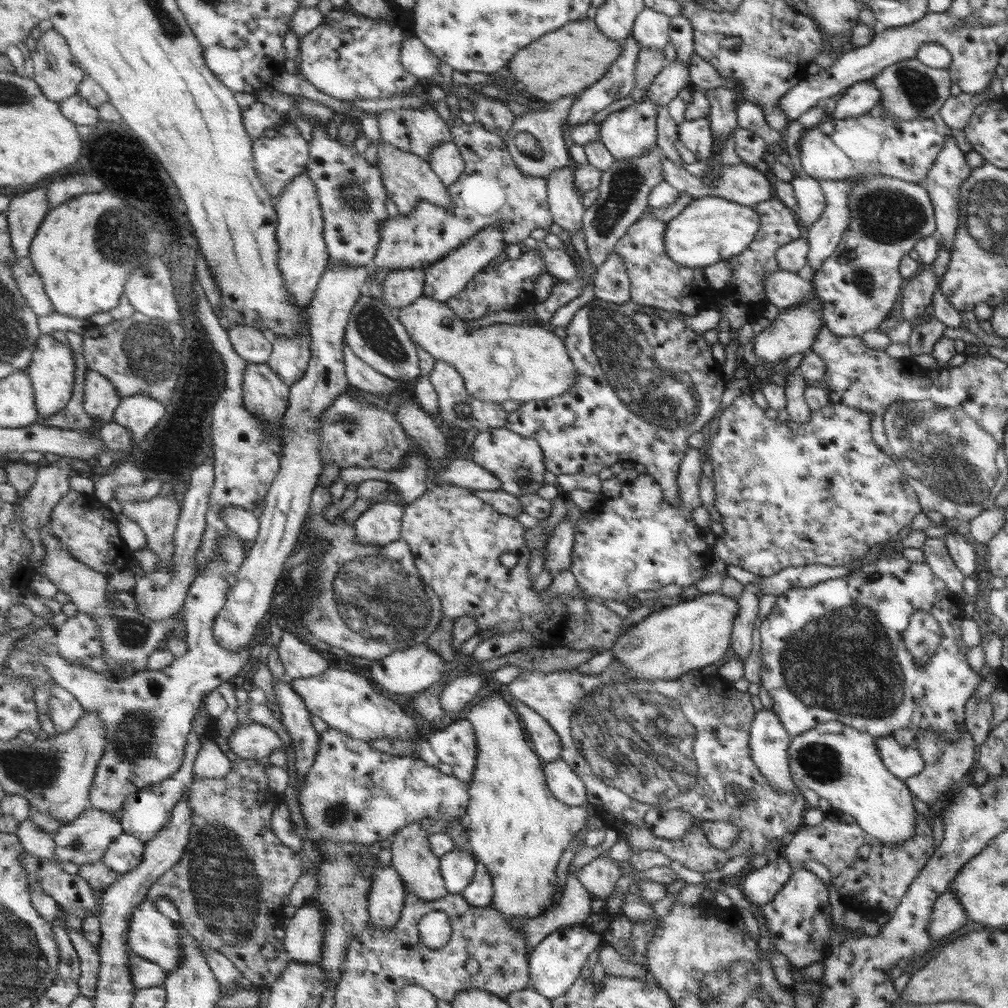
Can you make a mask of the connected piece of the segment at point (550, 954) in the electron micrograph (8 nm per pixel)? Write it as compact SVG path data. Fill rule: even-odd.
M563 926L549 933L530 955L530 988L539 991L551 1000L562 997L581 976L589 954L604 941L600 933L594 933L587 926Z

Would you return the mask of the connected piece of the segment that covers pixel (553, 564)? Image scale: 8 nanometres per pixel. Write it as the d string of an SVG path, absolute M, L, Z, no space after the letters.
M561 519L555 526L553 535L546 545L546 552L543 554L544 567L553 577L561 574L562 570L572 567L575 541L576 532L573 524L569 520Z

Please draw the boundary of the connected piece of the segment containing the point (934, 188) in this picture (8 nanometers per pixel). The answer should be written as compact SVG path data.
M951 135L945 137L943 147L935 156L935 161L931 163L931 168L927 171L927 177L925 177L922 185L930 198L930 203L934 210L934 223L936 226L934 236L943 245L943 249L949 252L951 251L953 235L955 235L958 225L958 217L961 215L958 189L961 187L961 183L969 177L970 167L965 161L963 152L957 148L955 139Z

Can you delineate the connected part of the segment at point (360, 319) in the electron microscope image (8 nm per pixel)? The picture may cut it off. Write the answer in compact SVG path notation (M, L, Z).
M365 292L352 310L350 324L346 328L346 344L375 370L397 382L413 382L421 377L417 344L399 320L397 311L385 301Z

